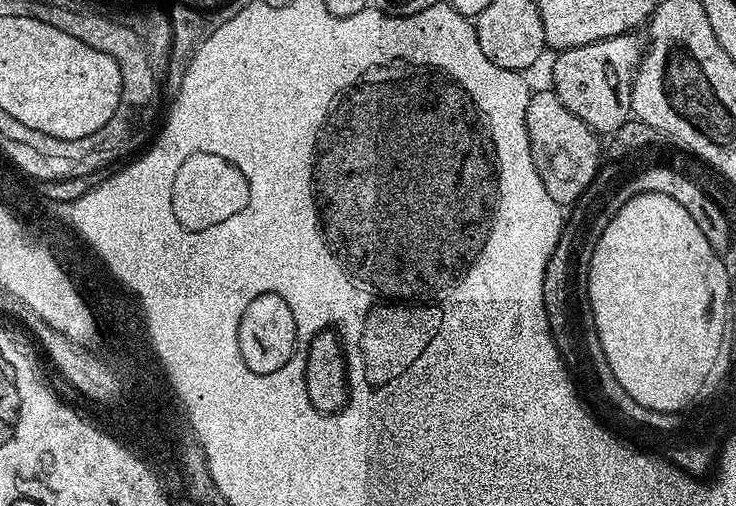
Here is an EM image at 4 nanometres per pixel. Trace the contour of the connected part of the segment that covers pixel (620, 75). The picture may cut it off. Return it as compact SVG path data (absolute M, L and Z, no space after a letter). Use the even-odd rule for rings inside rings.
M625 34L586 46L566 48L552 64L550 84L562 106L566 106L570 114L582 118L582 122L597 134L616 132L618 126L632 116L632 83L646 51L645 41L641 37L640 40L636 34Z

